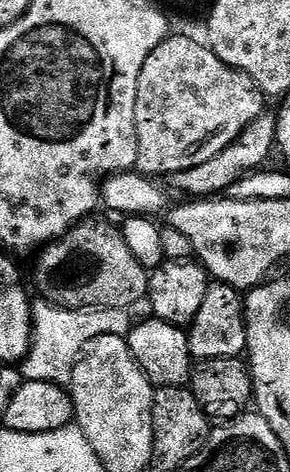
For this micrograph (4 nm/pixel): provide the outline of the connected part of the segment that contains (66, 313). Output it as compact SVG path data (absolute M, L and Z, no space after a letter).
M31 302L31 347L24 356L21 369L28 382L48 382L66 387L73 376L80 353L89 340L97 336L131 333L132 315L125 310L66 310L63 306L52 306L49 302Z

